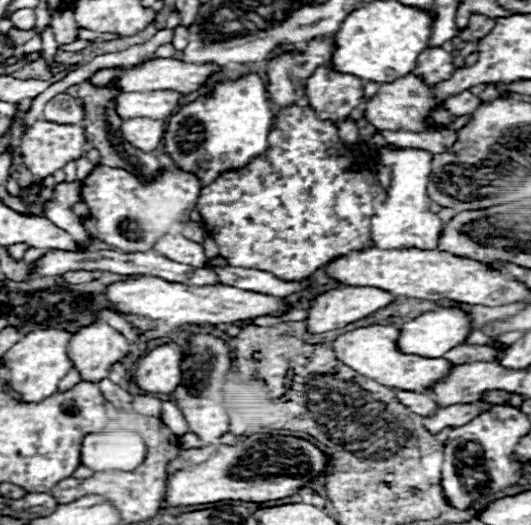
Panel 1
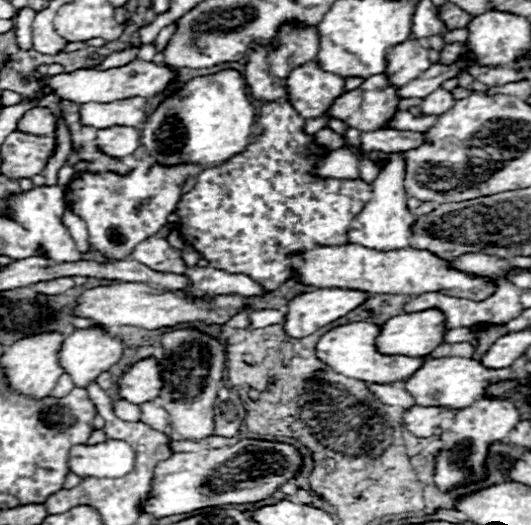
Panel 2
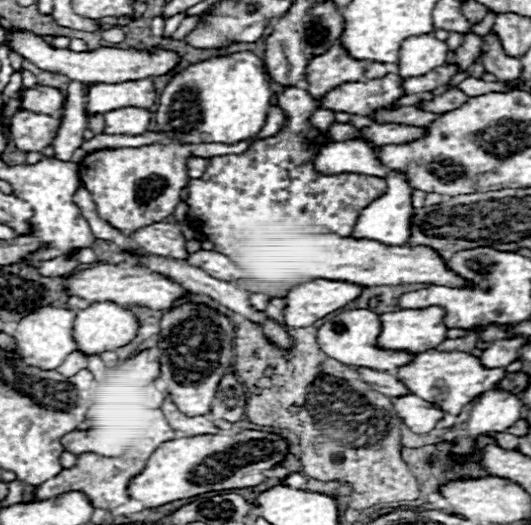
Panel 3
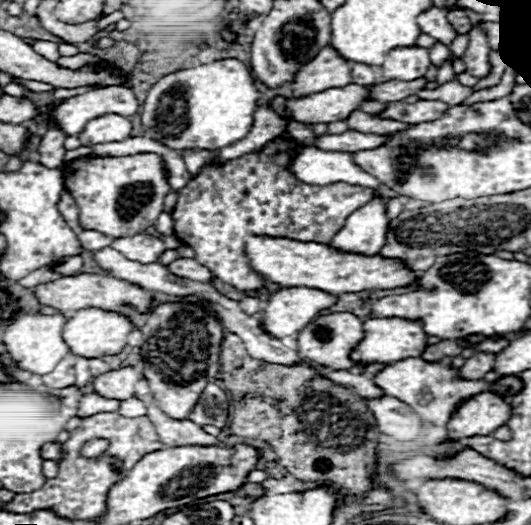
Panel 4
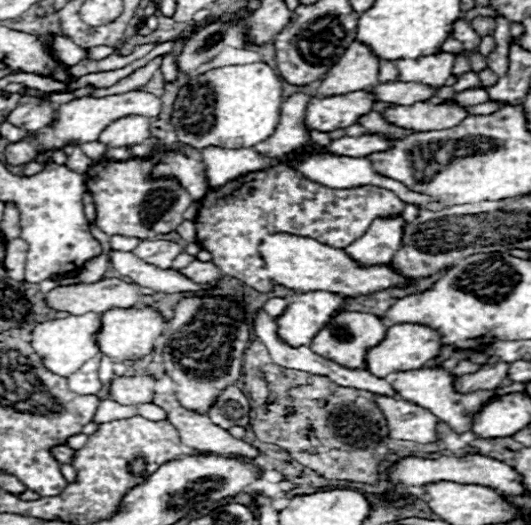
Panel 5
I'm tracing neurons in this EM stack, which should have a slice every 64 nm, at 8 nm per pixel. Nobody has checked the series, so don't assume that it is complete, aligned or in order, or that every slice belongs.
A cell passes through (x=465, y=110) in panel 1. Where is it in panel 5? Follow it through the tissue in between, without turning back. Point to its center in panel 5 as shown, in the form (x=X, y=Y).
(x=421, y=117)

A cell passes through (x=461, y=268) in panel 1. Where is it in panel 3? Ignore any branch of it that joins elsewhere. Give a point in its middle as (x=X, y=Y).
(x=360, y=261)

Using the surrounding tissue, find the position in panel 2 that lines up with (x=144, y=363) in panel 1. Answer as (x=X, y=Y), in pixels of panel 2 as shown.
(x=131, y=370)

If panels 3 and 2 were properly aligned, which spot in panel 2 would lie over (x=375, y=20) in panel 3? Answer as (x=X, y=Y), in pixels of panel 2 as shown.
(x=357, y=29)

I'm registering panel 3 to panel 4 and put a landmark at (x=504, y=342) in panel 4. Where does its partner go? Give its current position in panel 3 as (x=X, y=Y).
(x=519, y=336)

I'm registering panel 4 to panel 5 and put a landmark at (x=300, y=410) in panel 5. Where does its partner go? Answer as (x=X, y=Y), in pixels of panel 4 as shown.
(x=277, y=407)

